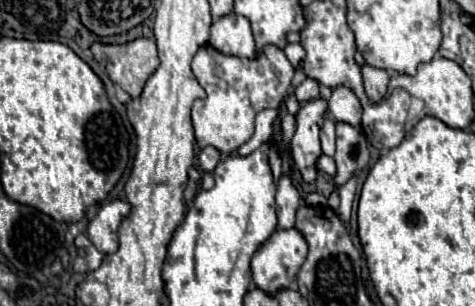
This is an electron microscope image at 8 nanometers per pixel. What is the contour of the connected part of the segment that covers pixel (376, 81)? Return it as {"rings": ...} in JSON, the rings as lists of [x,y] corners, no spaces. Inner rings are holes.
{"rings":[[[362,64],[360,70],[362,70],[364,90],[366,90],[368,98],[372,102],[380,102],[386,96],[386,88],[388,88],[388,82],[390,82],[388,72],[380,70],[380,68],[372,68],[368,64]]]}

